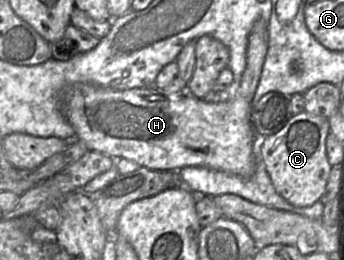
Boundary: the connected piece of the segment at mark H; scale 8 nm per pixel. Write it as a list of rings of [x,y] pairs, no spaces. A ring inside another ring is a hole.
[[[257,20],[248,36],[248,44],[246,50],[246,69],[243,73],[240,86],[234,97],[230,100],[211,103],[203,99],[196,98],[188,93],[166,93],[155,87],[134,88],[128,90],[114,90],[93,84],[76,84],[67,86],[61,93],[61,108],[66,120],[72,125],[75,131],[75,138],[84,142],[89,151],[99,151],[107,154],[112,158],[126,158],[136,162],[139,166],[147,167],[151,170],[177,170],[188,166],[208,167],[210,169],[229,172],[240,177],[251,177],[256,169],[255,156],[253,153],[253,142],[256,133],[252,125],[252,99],[254,97],[258,82],[261,76],[263,64],[268,50],[268,29],[264,20]]]

